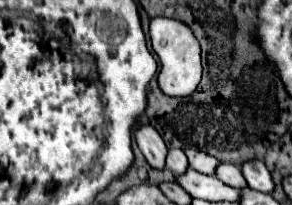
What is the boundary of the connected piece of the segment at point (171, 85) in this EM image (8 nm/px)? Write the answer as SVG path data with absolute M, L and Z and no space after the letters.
M154 17L150 21L150 41L152 41L154 53L160 59L160 71L158 71L160 89L170 97L186 97L194 93L194 89L200 83L202 65L200 65L200 45L192 29L178 19Z

